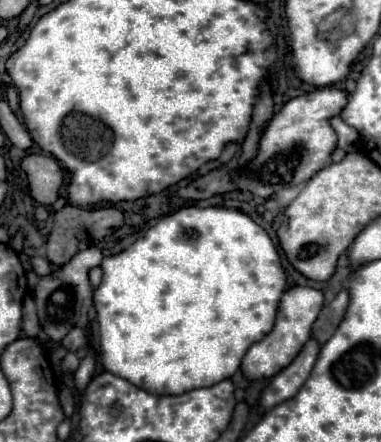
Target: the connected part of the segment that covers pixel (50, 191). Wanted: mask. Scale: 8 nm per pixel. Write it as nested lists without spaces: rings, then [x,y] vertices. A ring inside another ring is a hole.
[[[26,155],[22,159],[22,169],[28,177],[28,191],[40,205],[52,205],[64,181],[64,173],[50,155]]]

